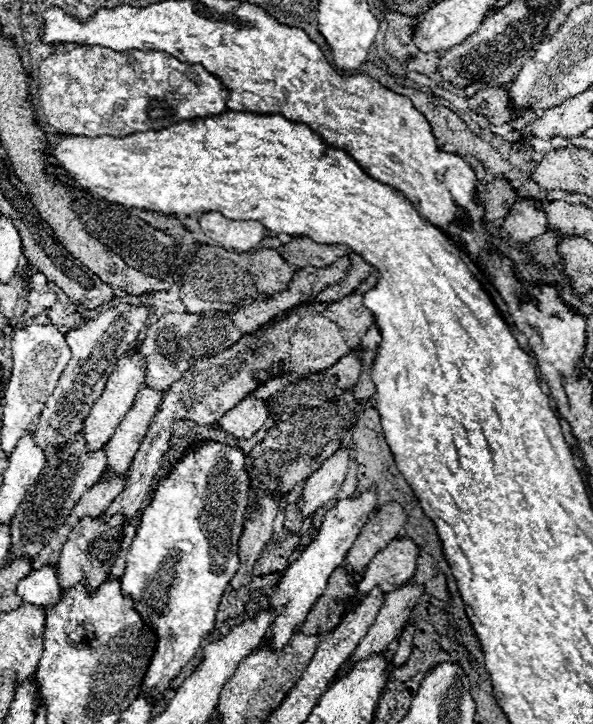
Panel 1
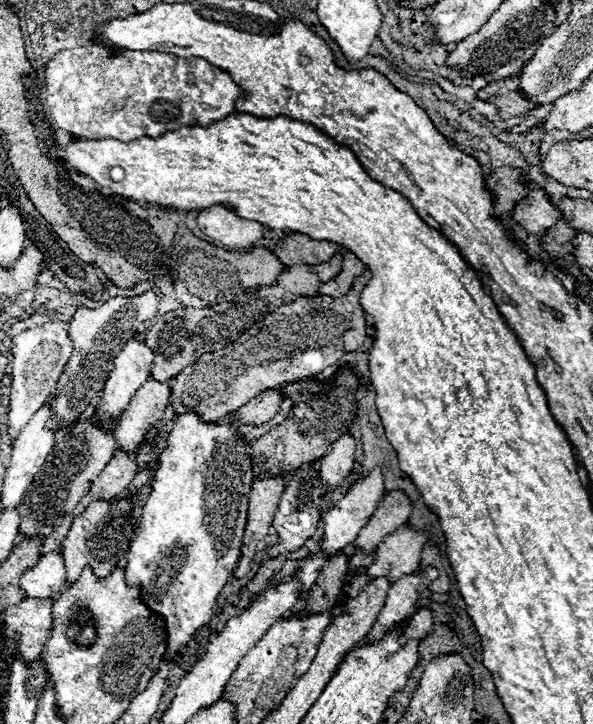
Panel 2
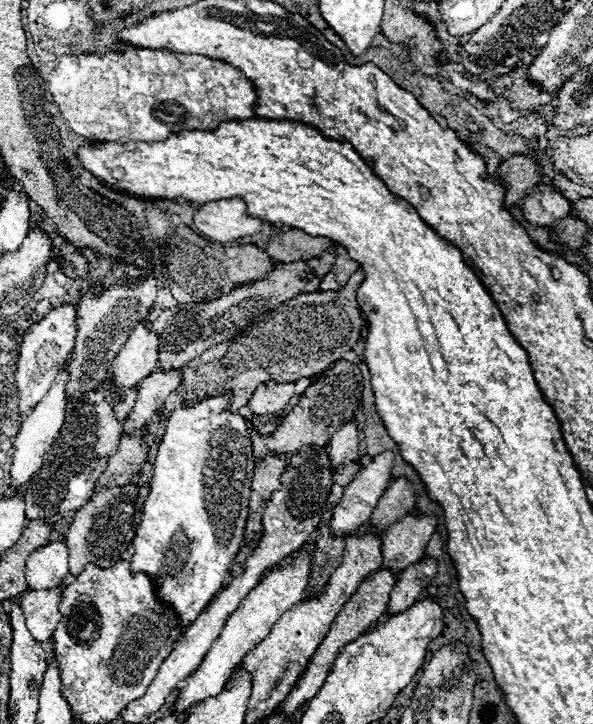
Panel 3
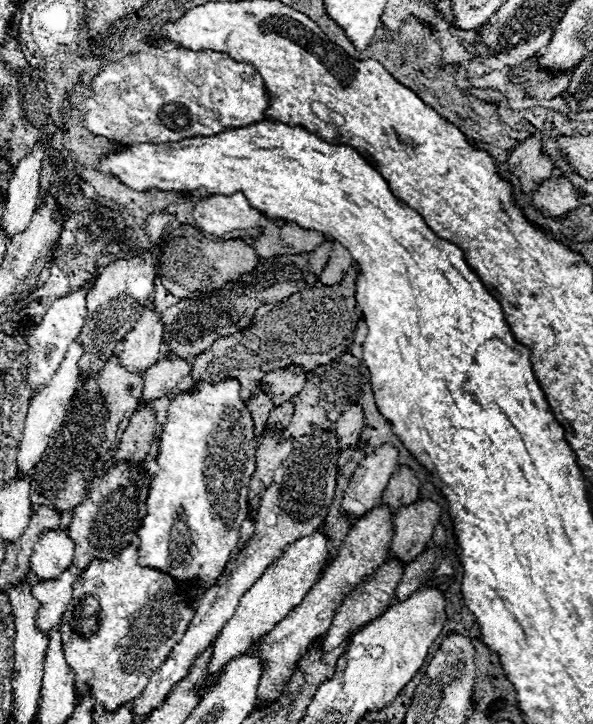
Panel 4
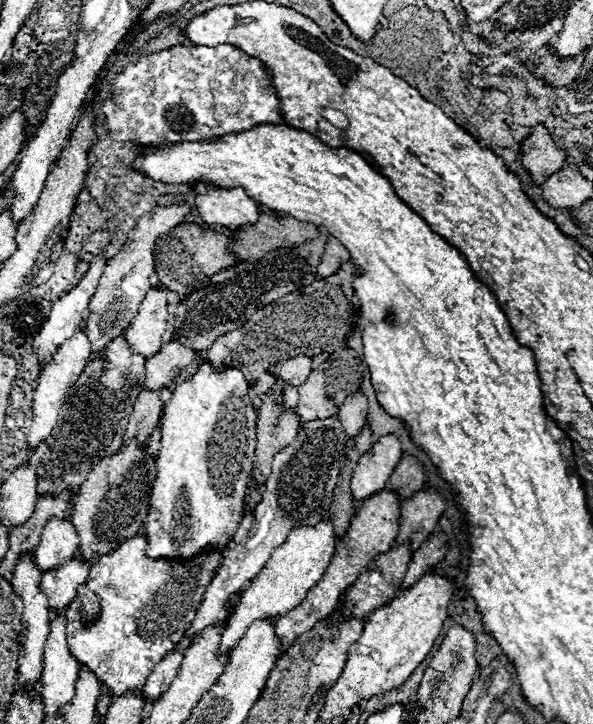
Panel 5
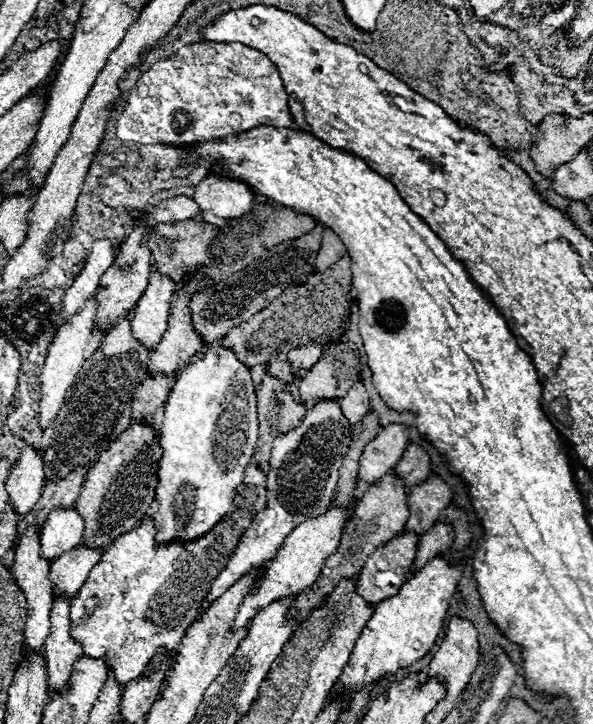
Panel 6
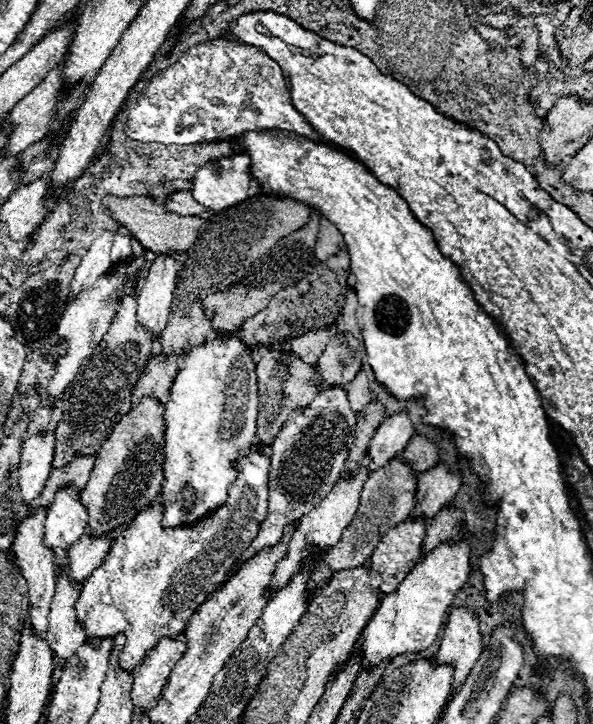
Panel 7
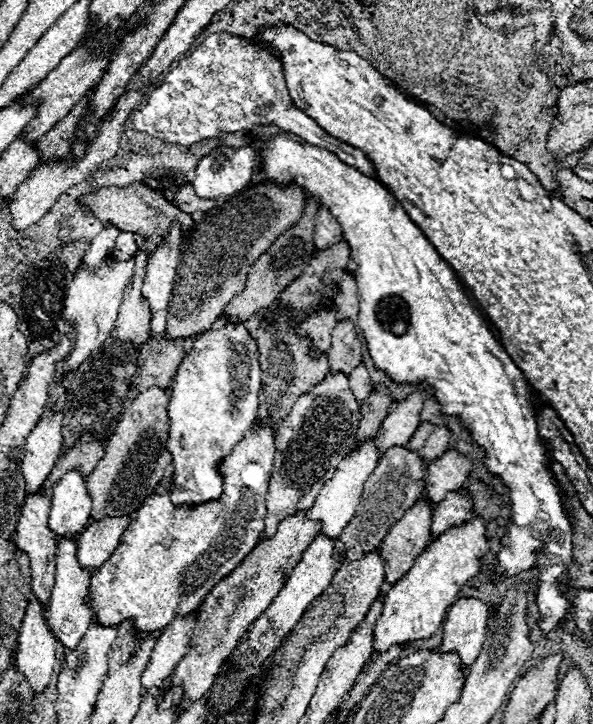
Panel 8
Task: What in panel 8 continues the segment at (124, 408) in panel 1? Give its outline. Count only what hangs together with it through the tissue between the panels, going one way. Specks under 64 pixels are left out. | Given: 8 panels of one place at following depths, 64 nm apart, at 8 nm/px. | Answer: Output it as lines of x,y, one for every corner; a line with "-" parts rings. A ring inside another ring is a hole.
174,222
164,242
156,246
154,254
148,260
144,278
144,296
150,302
150,312
168,308
180,256
180,244
182,244
182,224

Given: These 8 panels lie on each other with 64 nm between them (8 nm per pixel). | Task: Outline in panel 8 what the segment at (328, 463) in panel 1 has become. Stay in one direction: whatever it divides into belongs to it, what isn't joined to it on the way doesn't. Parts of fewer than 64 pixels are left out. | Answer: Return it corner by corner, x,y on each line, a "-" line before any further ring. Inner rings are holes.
364,362
358,364
354,372
350,372
350,384
352,384
352,392
356,392
356,400
360,402
372,392
372,380

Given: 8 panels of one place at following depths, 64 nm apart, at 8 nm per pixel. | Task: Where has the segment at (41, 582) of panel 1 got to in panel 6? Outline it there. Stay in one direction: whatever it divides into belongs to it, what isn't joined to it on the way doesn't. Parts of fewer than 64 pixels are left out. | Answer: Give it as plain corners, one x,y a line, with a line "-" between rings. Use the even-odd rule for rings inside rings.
54,508
46,524
42,528
40,536
40,550
46,560
52,560
54,556
62,556
64,552
72,550
76,544
82,542
84,536
84,518
72,508

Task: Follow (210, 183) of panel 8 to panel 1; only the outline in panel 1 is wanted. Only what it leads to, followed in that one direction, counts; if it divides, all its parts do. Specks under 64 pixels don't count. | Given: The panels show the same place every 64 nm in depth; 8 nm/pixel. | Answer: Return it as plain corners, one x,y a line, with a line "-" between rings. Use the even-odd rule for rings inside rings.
216,210
200,214
198,222
206,236
216,240
220,246
238,252
252,250
266,234
266,228
256,220
230,220

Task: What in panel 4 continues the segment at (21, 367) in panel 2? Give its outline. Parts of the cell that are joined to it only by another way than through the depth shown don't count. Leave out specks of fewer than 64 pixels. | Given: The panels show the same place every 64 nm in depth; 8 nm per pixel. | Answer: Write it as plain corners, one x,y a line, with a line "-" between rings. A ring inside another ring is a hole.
96,278
92,282
88,282
88,284
84,284
80,290
58,298
50,306
48,314
44,316
44,320
30,334
30,338
28,338
28,376
26,376
26,382
30,384
32,394
36,394
36,390
42,384
48,384
48,380
50,380
52,372
58,368
68,344
78,338
78,334
80,334
80,330
84,326
84,318
86,318
86,294
92,290
94,282
96,282

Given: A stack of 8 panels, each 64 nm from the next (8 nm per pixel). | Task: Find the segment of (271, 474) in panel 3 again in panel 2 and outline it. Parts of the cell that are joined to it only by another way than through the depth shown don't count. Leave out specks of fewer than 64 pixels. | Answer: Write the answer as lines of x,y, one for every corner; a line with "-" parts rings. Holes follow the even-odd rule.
254,478
252,492
250,492
250,508
248,508
248,522
242,542
242,556
240,564
234,572
236,578
246,578
254,558
258,554
258,542
268,534
270,520
276,512
276,504
280,500
280,492
284,490
282,478

